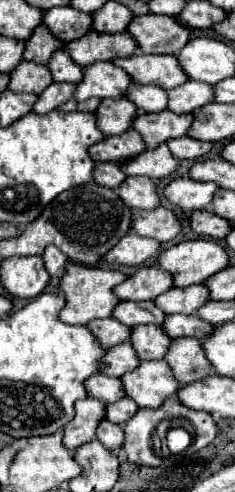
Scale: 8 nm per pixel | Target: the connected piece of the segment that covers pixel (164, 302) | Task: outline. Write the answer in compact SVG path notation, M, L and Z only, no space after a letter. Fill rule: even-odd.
M204 285L184 287L184 289L170 289L164 295L156 299L156 305L164 313L182 313L182 315L194 315L202 305L210 301L210 291Z

